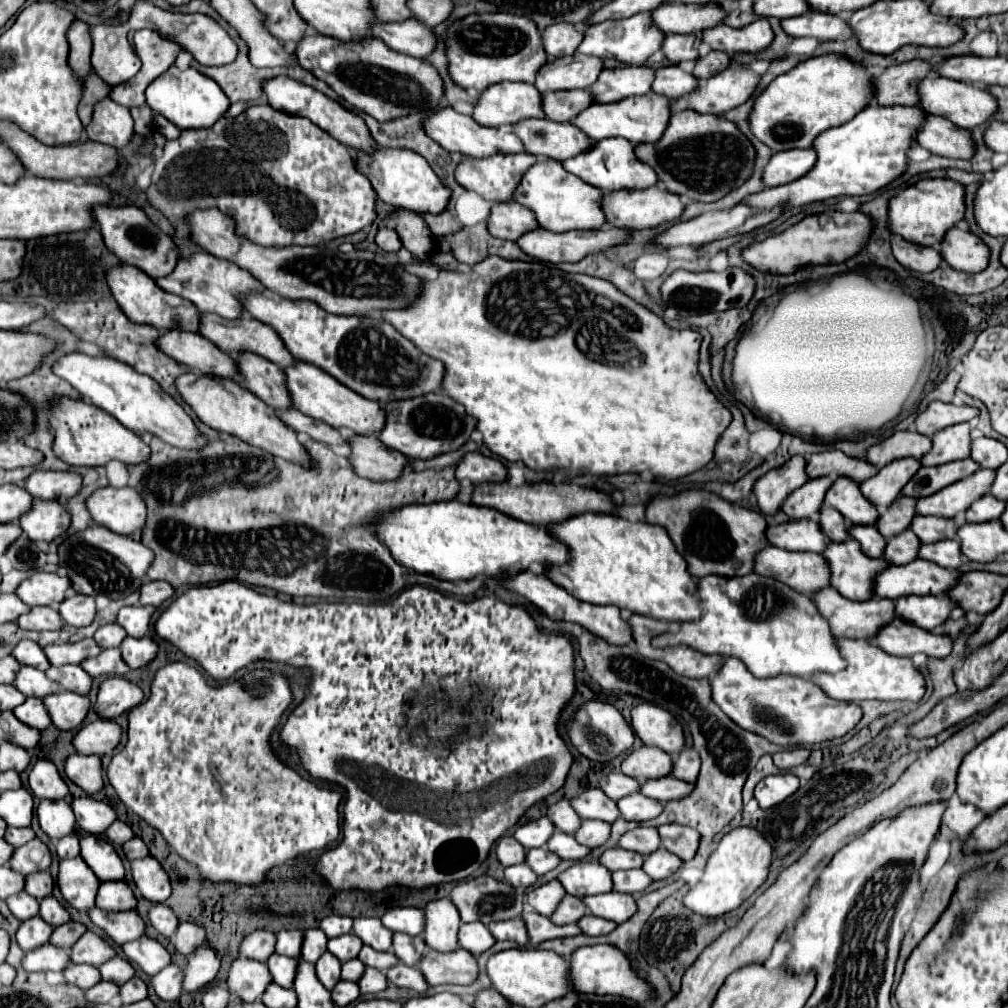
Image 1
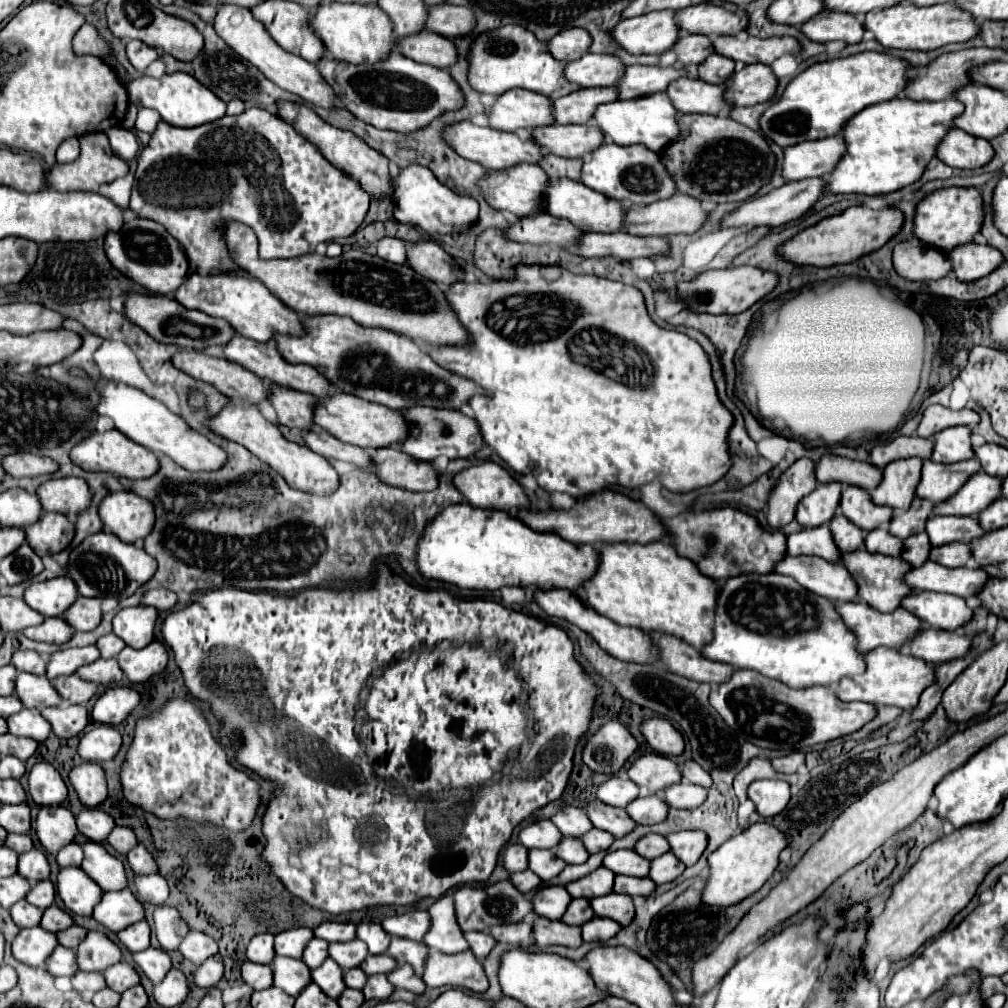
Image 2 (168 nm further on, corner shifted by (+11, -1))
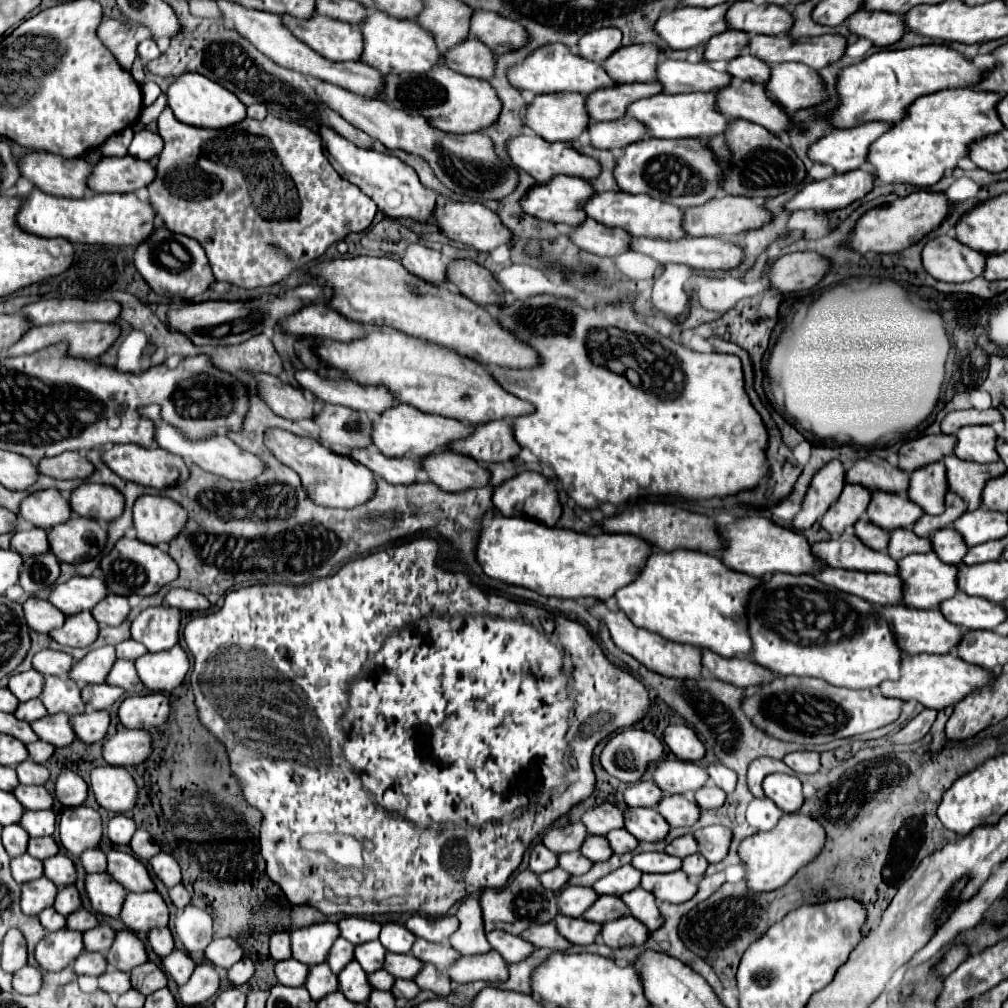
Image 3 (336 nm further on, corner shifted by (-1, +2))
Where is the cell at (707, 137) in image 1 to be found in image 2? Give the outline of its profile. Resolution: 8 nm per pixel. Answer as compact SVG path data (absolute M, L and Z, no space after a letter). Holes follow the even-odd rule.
M684 114L680 116L682 134L662 152L662 162L676 180L676 188L704 204L744 202L766 186L776 168L776 156L766 138L730 116Z

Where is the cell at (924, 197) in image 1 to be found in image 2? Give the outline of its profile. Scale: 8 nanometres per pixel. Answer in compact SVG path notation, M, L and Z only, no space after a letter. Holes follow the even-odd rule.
M948 188L926 196L918 204L914 218L914 236L930 246L950 252L956 246L974 242L974 236L982 230L982 224L984 224L984 208L980 192L976 188Z

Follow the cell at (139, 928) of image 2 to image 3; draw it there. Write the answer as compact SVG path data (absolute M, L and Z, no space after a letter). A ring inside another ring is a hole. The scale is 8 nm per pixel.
M156 927L148 931L148 943L154 949L156 955L164 957L166 953L170 953L174 949L174 939L168 927Z

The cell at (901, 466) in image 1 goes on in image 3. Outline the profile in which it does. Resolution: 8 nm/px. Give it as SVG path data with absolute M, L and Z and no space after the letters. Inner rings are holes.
M942 461L932 465L924 465L910 473L908 499L918 503L926 513L938 515L942 513L942 497L946 495L946 467Z

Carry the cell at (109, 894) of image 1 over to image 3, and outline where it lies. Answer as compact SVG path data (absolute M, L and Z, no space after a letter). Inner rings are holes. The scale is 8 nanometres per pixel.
M128 891L120 911L120 921L136 933L146 933L152 927L168 925L168 907L158 891Z

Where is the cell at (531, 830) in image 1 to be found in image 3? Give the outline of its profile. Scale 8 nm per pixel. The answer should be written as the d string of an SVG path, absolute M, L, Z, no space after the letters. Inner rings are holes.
M568 823L566 827L552 827L542 835L542 843L554 853L566 853L580 849L586 839L586 827L582 823Z

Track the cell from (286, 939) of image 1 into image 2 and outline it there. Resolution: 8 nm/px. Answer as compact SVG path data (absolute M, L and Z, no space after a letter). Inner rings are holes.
M292 928L276 934L276 954L288 958L302 958L302 948L314 938L310 928Z

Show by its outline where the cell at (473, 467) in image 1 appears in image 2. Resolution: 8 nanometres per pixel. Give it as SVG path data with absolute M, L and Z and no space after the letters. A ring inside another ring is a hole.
M484 462L462 470L454 478L456 488L468 498L476 508L498 508L504 512L514 512L514 508L530 508L530 502L522 486L494 462Z

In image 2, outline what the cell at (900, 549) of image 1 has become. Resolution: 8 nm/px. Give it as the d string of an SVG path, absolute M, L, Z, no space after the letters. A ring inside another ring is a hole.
M920 532L920 534L914 534L910 538L904 540L904 552L902 552L902 558L908 560L910 564L914 564L914 568L918 564L924 564L928 560L928 554L930 554L930 540L926 536L926 532Z

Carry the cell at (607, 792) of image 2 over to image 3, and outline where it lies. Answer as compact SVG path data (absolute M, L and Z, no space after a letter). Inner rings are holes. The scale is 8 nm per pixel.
M640 779L638 783L628 785L624 791L624 801L628 807L656 807L660 797L662 791L654 785L654 781L648 779Z

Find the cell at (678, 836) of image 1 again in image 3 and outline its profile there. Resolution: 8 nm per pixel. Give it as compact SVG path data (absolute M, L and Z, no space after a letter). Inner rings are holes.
M710 825L694 831L692 835L698 843L698 853L702 853L708 863L718 863L726 857L730 847L730 837L732 837L730 829L722 825Z

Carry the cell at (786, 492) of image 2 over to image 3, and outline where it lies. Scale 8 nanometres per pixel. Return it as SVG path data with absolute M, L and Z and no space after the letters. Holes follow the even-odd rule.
M830 461L826 463L810 481L802 509L796 513L792 519L792 527L798 531L810 529L824 513L826 509L840 497L842 487L844 487L844 465L840 461Z

